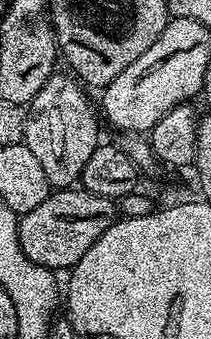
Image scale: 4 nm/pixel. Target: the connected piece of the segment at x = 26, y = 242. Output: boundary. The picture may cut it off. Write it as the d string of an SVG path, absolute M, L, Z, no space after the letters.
M56 188L34 212L19 215L20 247L34 264L46 266L53 272L71 271L86 256L90 244L118 220L117 203L106 196L94 196L83 188Z

